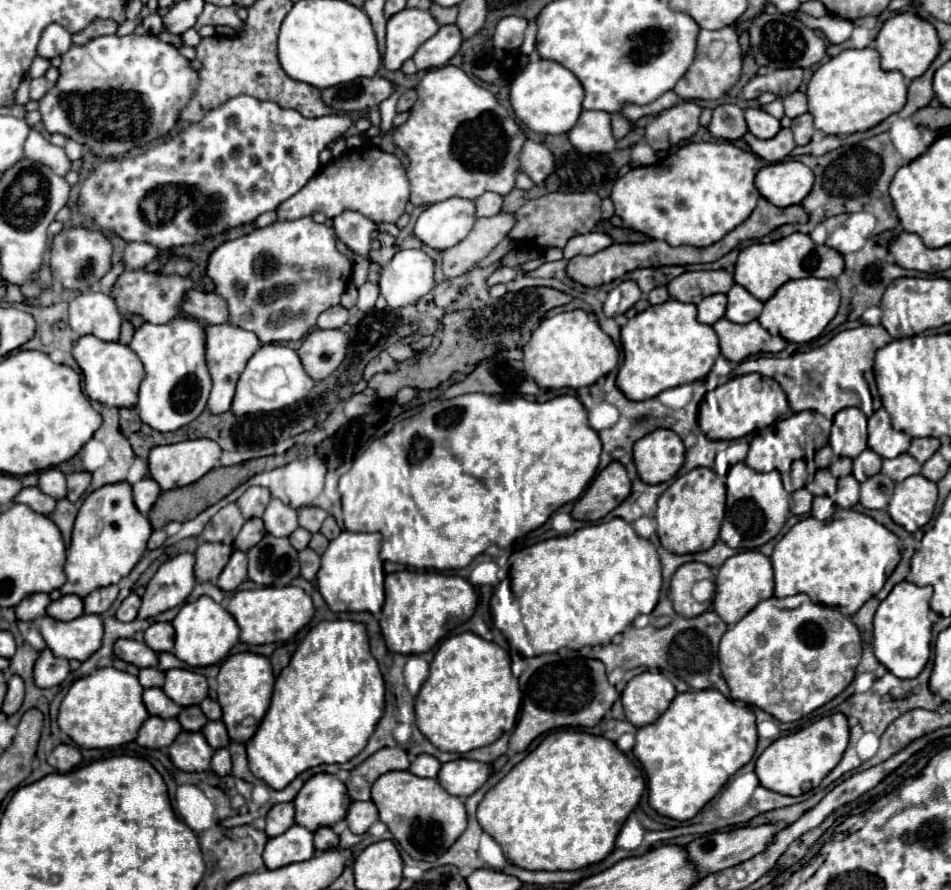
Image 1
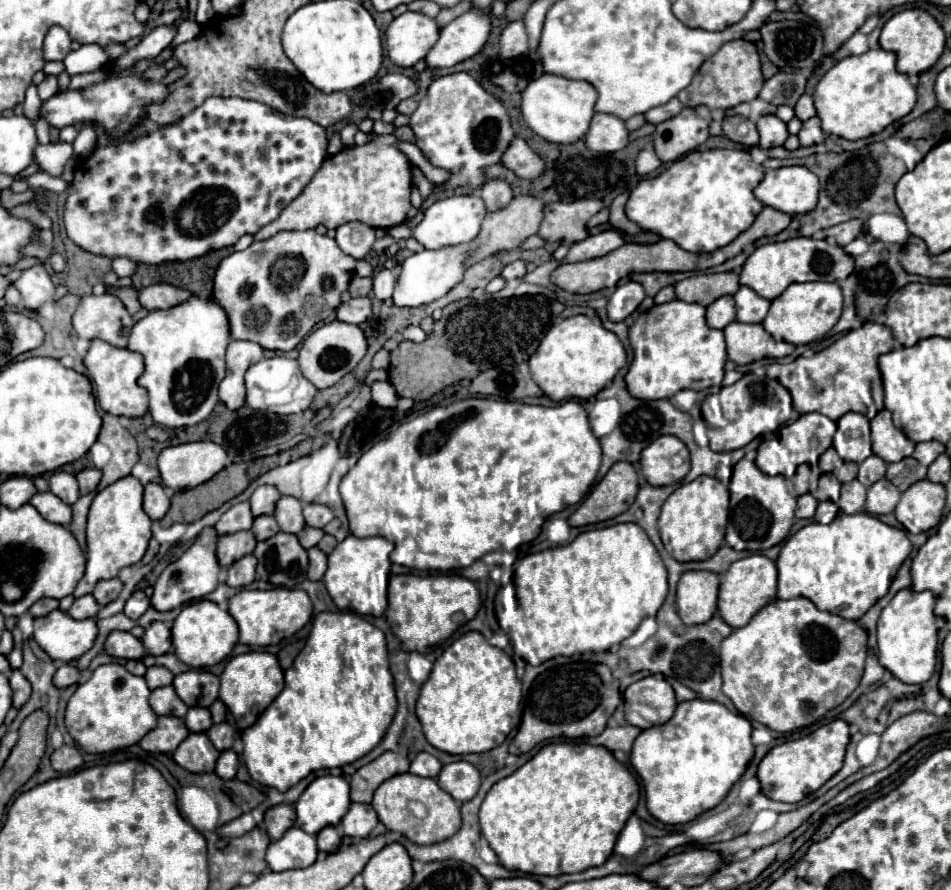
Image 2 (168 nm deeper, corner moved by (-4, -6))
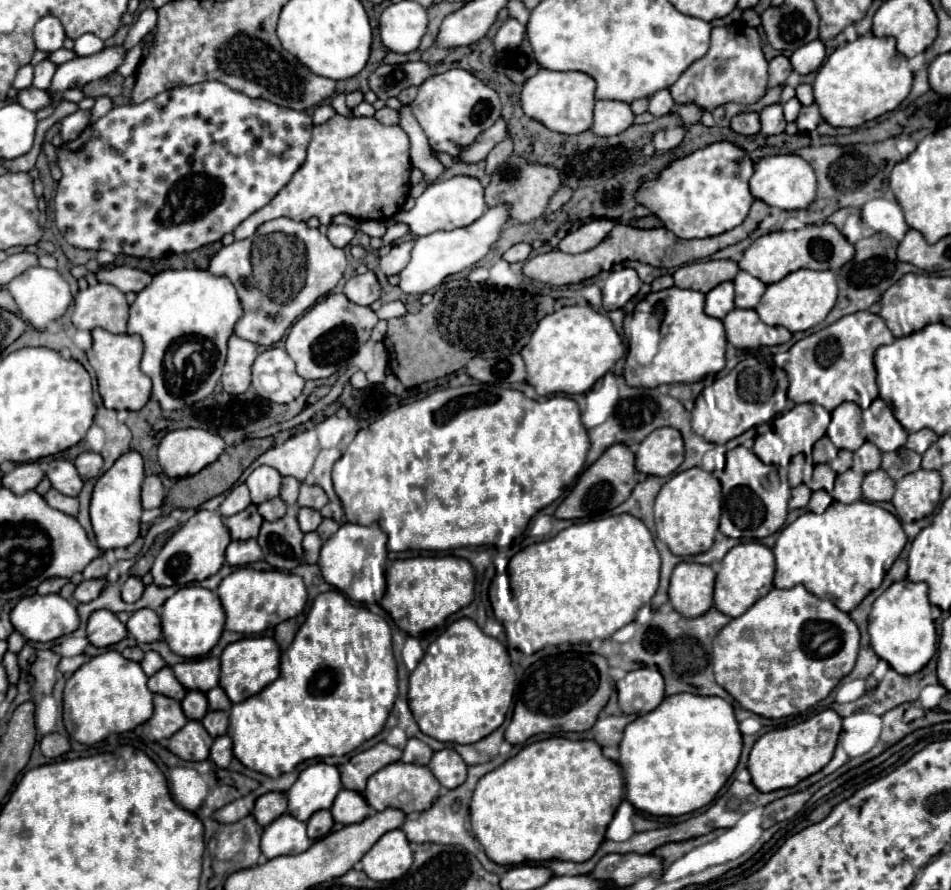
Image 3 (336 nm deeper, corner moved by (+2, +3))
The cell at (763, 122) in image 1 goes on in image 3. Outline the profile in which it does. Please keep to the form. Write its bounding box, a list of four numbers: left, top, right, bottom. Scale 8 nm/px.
[760,104,786,136]

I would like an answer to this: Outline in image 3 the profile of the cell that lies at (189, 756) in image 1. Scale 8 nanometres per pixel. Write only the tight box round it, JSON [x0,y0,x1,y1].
[168,720,212,762]

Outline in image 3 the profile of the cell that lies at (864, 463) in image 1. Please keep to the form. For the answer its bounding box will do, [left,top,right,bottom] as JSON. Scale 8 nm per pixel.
[852,442,882,474]

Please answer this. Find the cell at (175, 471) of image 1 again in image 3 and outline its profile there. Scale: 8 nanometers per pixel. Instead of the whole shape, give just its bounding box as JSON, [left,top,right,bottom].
[158,430,224,478]

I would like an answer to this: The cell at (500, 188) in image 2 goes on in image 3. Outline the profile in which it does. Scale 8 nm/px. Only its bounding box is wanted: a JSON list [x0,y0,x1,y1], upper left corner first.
[486,138,512,176]

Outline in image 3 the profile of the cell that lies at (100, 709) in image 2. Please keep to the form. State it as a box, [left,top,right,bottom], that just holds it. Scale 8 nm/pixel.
[64,650,152,746]

